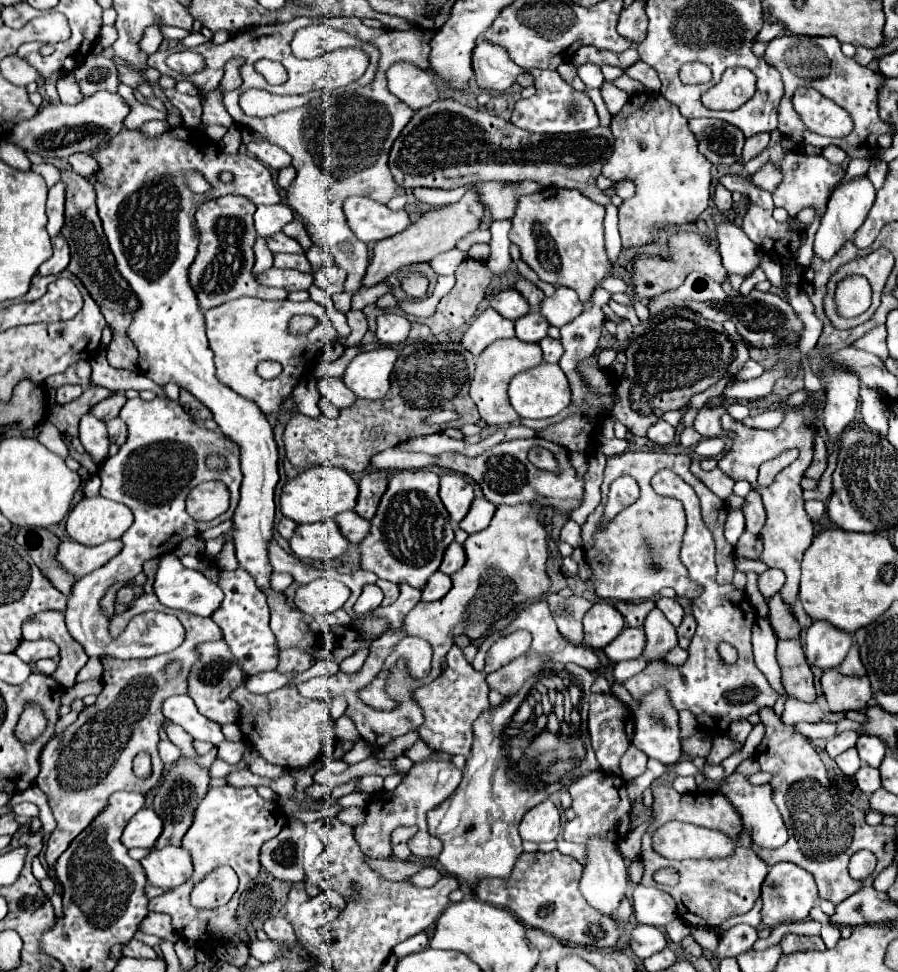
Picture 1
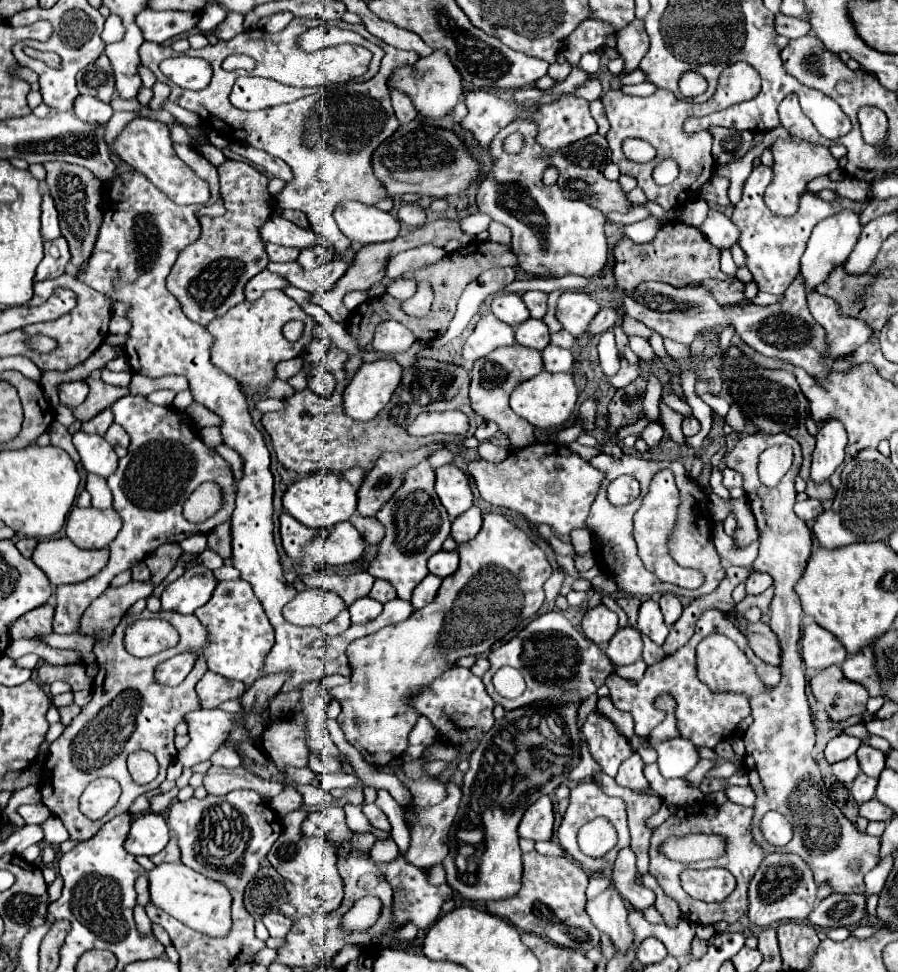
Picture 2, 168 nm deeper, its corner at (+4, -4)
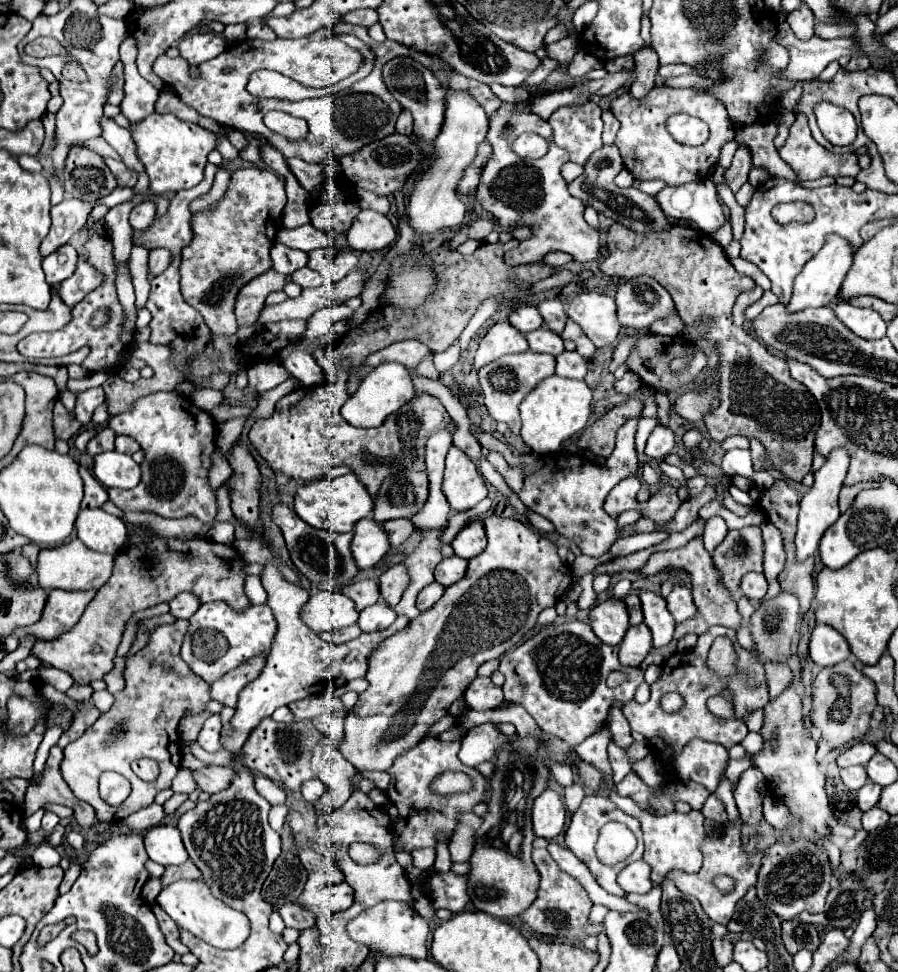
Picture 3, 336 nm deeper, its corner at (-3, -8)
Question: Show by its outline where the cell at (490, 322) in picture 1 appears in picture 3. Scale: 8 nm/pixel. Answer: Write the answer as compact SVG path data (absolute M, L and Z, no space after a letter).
M509 322L493 324L487 334L481 338L479 348L475 352L475 368L483 368L485 364L513 352L527 352L529 344L525 334L515 330Z

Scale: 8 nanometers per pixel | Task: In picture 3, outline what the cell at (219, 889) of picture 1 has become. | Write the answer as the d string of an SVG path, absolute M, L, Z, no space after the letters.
M177 880L161 890L157 904L175 920L177 926L189 930L193 936L223 950L233 950L249 936L249 920L241 912L217 900L203 880Z

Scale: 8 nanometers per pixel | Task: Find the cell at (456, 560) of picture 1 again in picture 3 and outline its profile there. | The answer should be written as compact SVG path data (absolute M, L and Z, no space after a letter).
M459 556L443 558L441 564L437 564L437 568L435 568L435 580L443 586L451 586L465 576L465 570L467 570L465 558L459 558Z

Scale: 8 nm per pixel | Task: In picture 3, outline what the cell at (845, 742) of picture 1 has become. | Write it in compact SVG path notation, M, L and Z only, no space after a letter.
M857 742L851 748L841 752L841 756L837 758L837 766L839 768L847 768L847 766L853 766L853 764L865 766L873 758L875 752L877 750L875 750L875 746L871 742Z

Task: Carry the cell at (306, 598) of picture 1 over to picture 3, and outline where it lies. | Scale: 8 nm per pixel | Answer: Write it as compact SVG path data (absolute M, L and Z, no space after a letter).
M317 592L301 608L301 620L321 634L327 630L341 630L355 624L359 612L355 604L341 592Z

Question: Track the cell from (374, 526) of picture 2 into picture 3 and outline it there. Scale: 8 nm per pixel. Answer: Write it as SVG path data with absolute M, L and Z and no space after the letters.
M405 518L387 520L387 522L383 522L383 528L385 528L387 536L389 536L391 546L401 546L415 532L415 526Z

